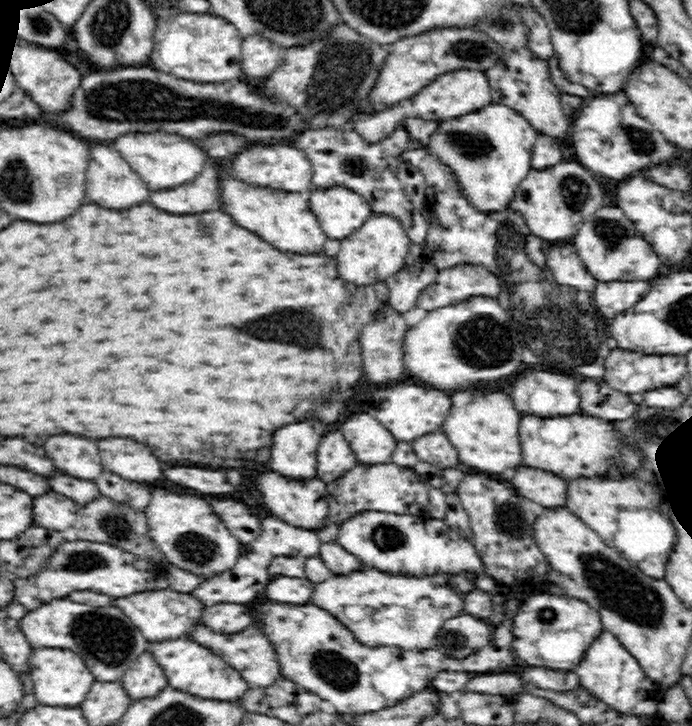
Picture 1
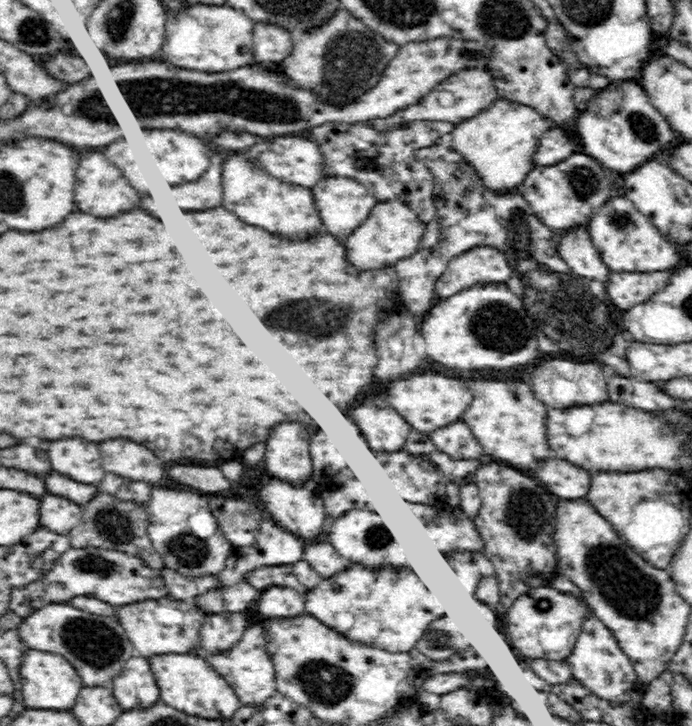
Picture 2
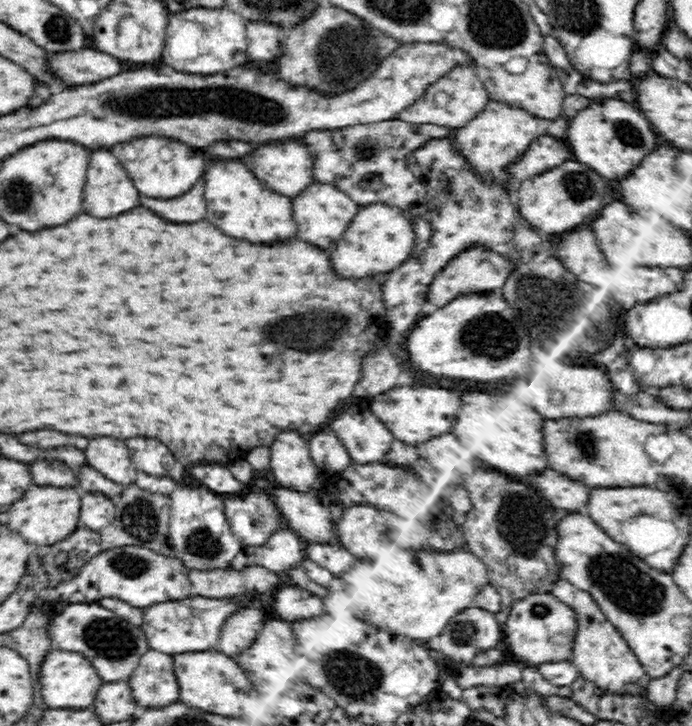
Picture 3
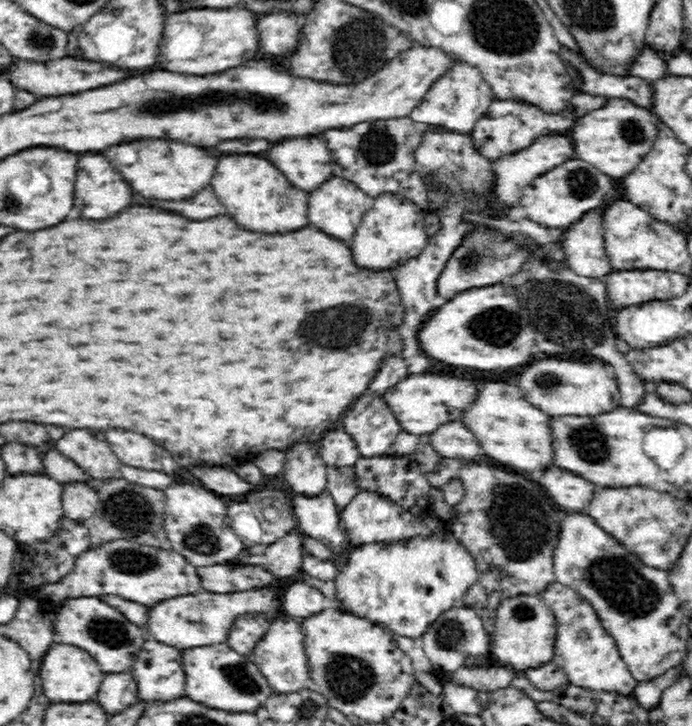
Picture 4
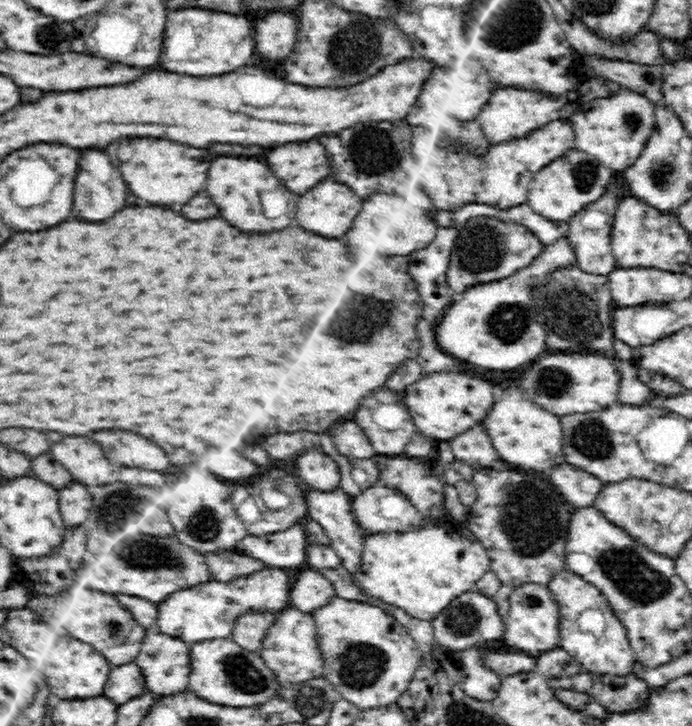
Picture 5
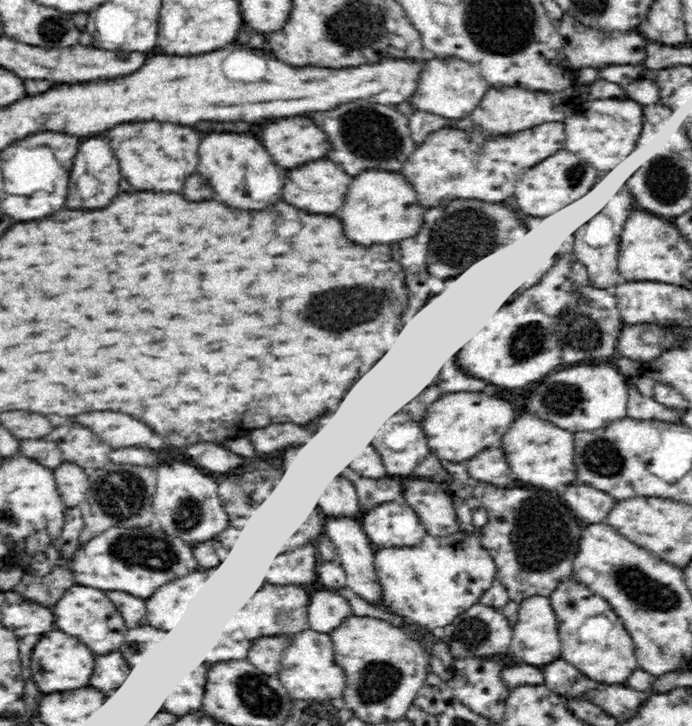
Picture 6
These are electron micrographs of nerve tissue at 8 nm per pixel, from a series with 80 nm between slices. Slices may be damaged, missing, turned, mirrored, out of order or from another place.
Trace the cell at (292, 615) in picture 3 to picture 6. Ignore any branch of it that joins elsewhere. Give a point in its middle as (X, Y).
(328, 609)

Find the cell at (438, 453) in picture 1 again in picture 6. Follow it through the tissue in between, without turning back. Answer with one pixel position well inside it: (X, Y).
(491, 467)

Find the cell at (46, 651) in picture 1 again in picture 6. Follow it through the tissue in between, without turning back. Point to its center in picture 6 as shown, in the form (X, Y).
(62, 663)

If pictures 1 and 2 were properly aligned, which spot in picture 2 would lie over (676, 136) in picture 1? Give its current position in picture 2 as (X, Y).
(685, 125)

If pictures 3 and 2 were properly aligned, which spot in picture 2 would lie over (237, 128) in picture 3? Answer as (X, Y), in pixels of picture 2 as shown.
(248, 122)

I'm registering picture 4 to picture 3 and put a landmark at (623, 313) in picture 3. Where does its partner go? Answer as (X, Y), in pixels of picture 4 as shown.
(615, 314)

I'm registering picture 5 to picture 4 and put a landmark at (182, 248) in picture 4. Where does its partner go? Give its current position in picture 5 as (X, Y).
(175, 250)

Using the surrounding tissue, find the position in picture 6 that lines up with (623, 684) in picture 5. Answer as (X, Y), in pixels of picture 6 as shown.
(625, 696)

